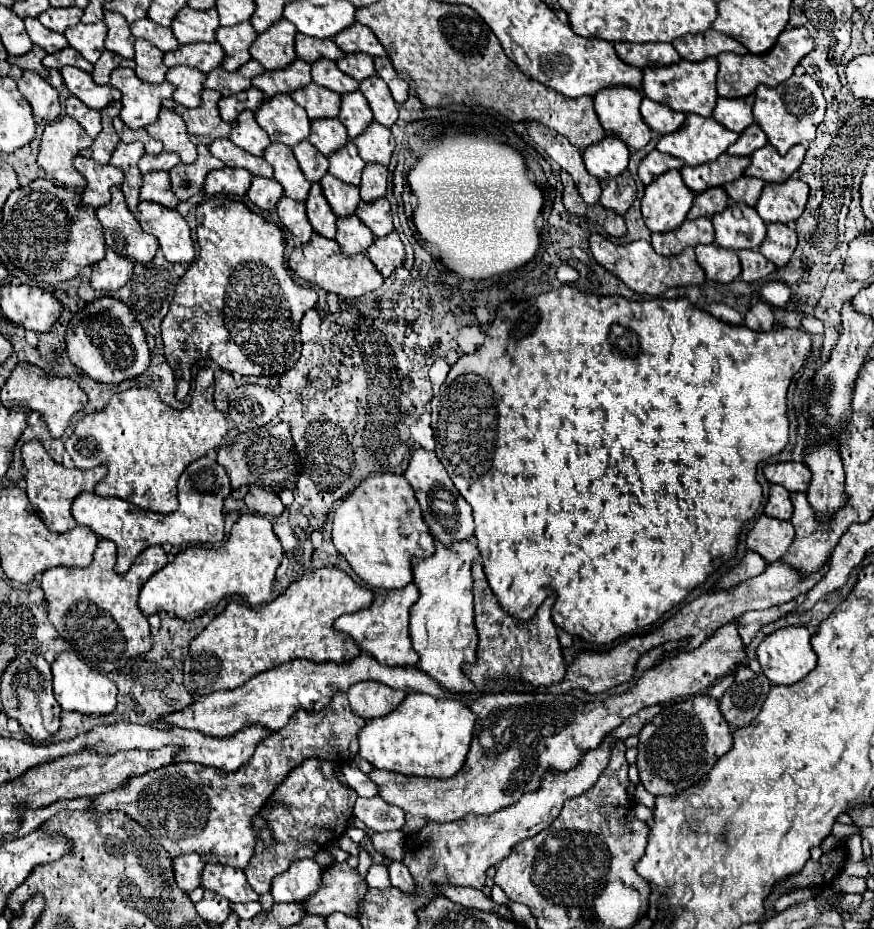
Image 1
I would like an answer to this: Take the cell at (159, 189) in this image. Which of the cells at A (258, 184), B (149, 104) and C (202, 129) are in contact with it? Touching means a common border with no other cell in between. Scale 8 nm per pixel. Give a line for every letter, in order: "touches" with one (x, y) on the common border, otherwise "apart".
A: apart
B: apart
C: apart

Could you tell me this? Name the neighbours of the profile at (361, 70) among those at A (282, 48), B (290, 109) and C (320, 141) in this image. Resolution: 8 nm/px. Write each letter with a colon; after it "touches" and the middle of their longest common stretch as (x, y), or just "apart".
A: apart
B: apart
C: apart

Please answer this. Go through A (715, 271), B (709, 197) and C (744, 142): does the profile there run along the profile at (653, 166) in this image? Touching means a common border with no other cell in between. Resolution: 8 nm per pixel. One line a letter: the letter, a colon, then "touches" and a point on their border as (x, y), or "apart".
A: apart
B: apart
C: apart

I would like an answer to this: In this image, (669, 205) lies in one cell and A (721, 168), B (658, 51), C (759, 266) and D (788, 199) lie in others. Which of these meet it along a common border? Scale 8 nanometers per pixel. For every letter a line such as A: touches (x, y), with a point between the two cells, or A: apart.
A: touches (685, 183)
B: apart
C: apart
D: apart

